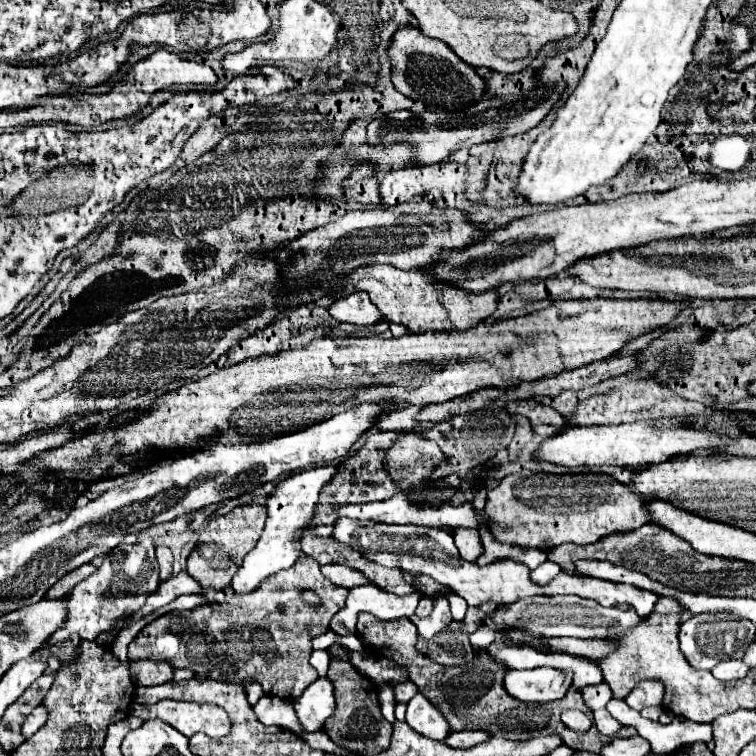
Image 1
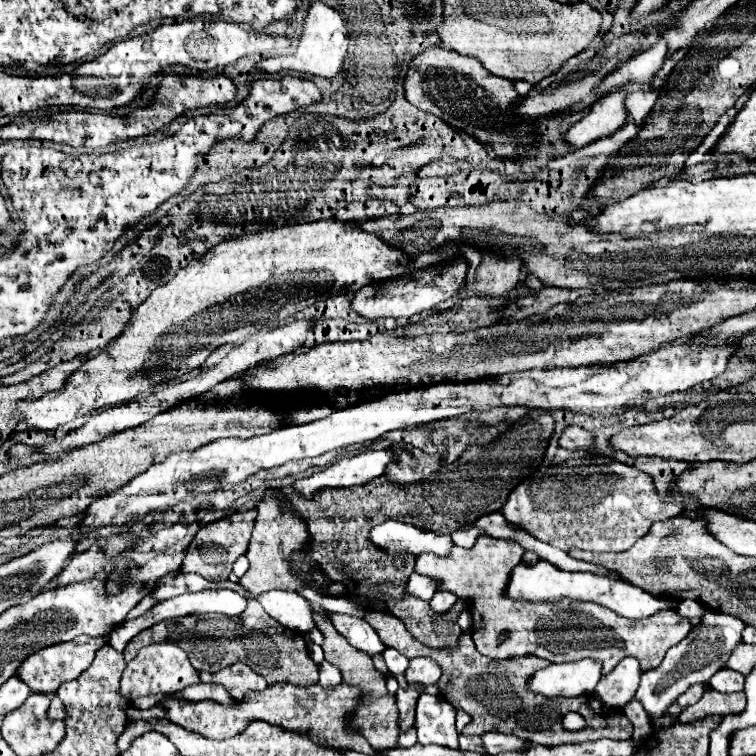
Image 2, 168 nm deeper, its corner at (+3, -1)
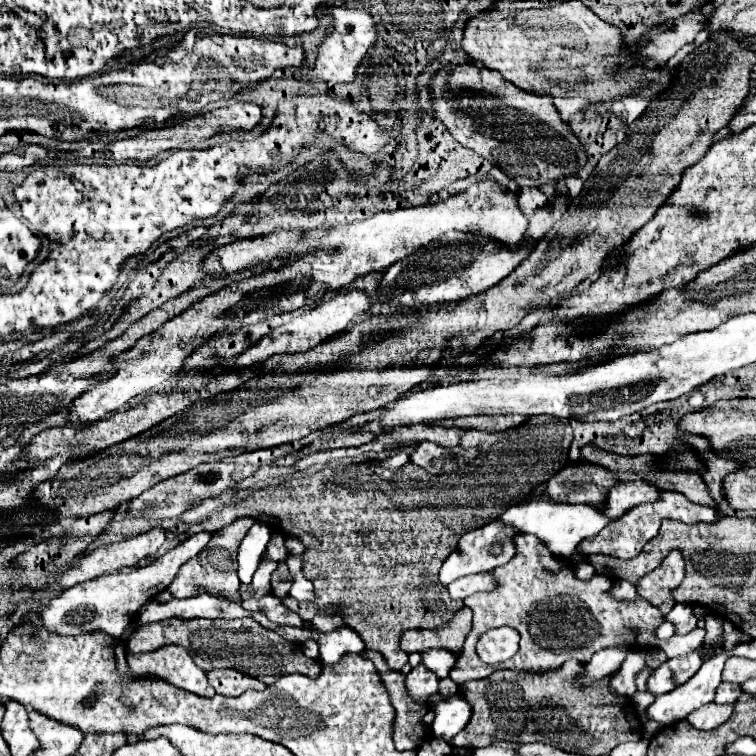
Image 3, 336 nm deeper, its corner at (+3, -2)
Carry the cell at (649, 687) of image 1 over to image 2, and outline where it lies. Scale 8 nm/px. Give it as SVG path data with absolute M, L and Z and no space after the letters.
M734 617L734 627L720 631L720 633L712 633L710 627L698 629L698 631L708 631L706 635L696 635L690 633L684 641L680 641L676 647L672 647L664 661L660 663L660 667L650 669L642 675L640 687L636 691L636 699L640 699L640 703L644 705L650 721L662 717L664 707L668 707L668 703L672 703L672 699L676 699L676 695L682 695L684 691L688 691L694 683L708 683L710 677L724 667L724 663L728 661L728 655L734 651L734 647L742 641L740 633L744 629L744 623L740 619Z

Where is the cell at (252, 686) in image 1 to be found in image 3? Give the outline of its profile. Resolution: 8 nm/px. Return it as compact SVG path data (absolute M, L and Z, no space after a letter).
M232 668L210 670L208 672L208 682L218 694L226 694L226 696L242 694L248 688L254 688L254 690L264 690L266 688L266 684L260 684L256 678L246 676L238 670L232 670Z

